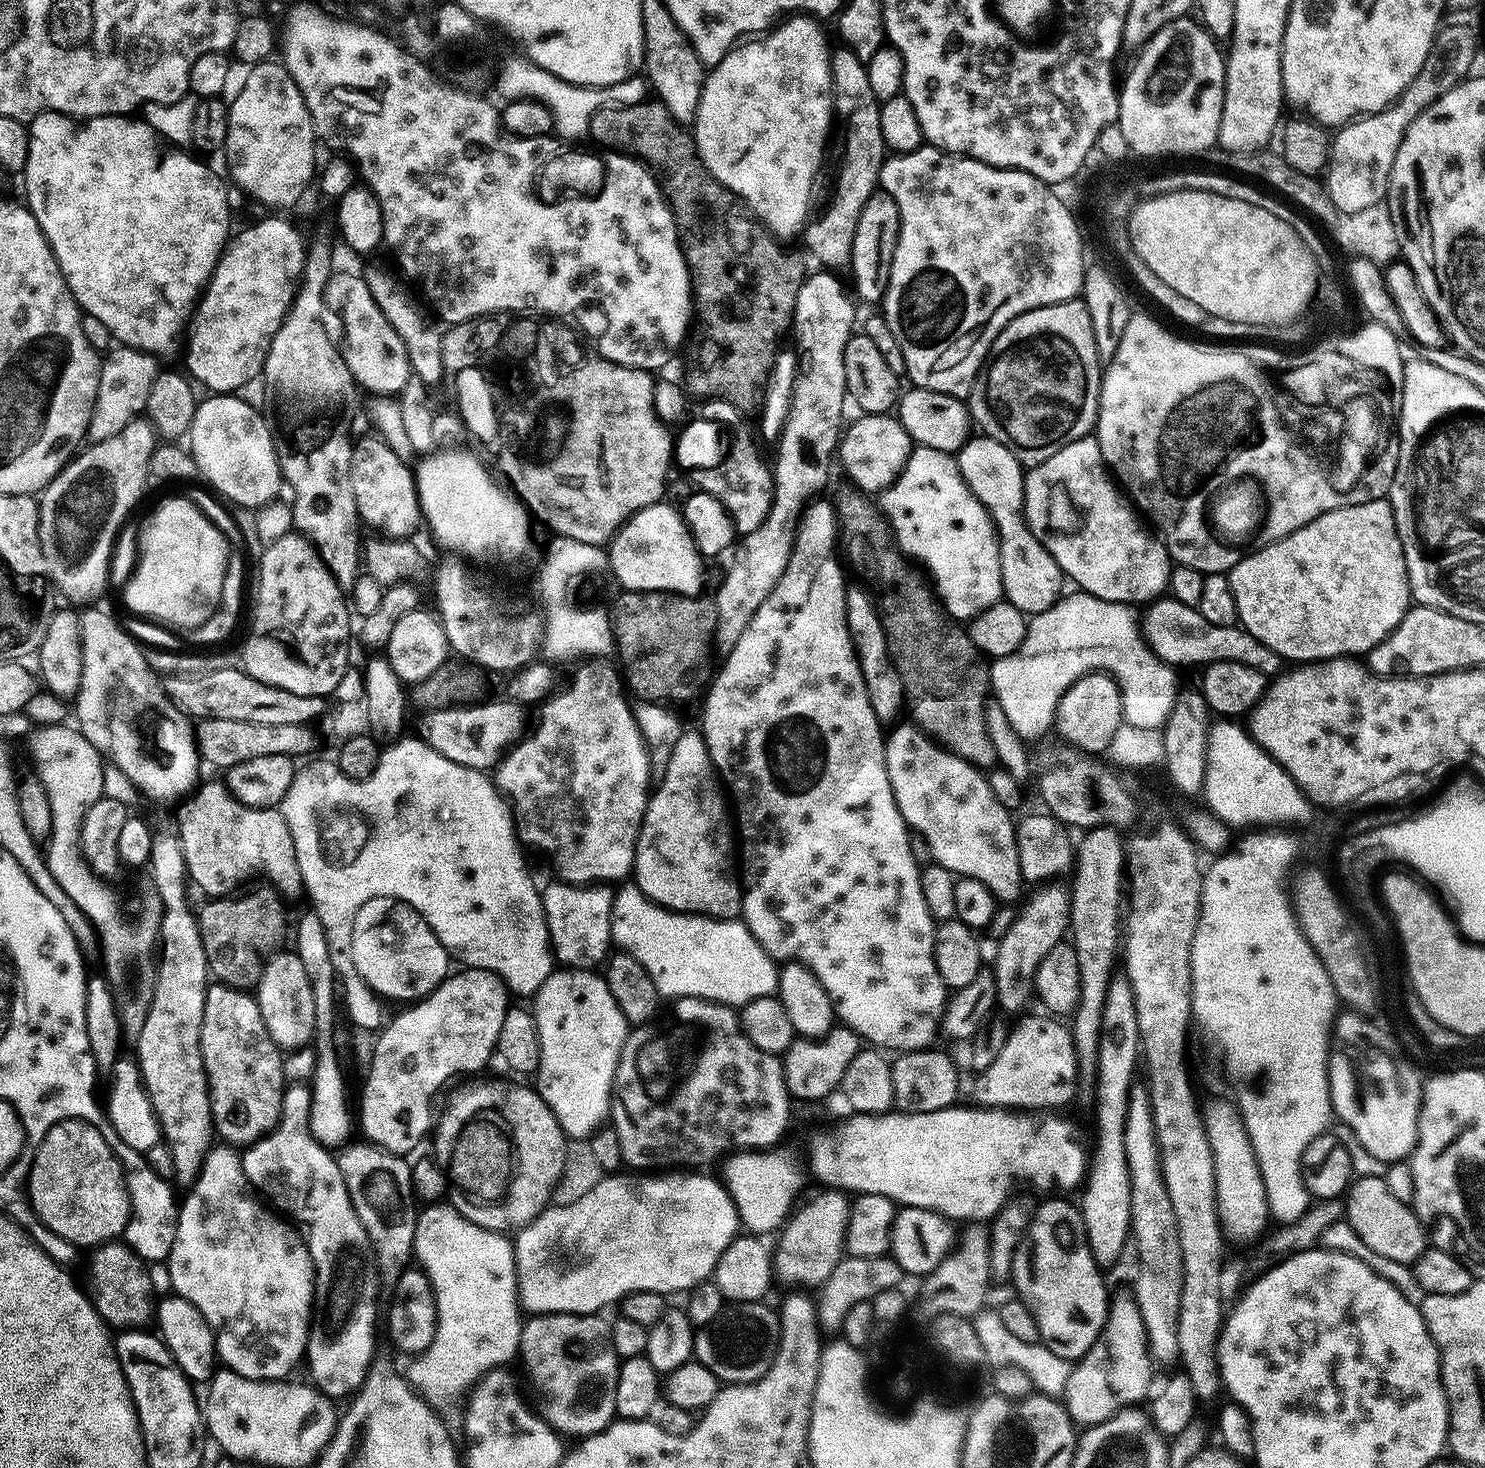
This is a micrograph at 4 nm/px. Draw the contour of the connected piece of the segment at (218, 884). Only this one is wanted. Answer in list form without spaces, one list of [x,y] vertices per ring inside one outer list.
[[[212,780],[209,784],[202,784],[187,797],[189,800],[181,806],[180,812],[175,813],[177,826],[180,828],[179,837],[182,854],[185,856],[187,879],[193,885],[196,883],[205,892],[205,897],[215,898],[237,891],[236,868],[261,868],[273,880],[269,881],[277,892],[285,897],[301,895],[304,879],[294,850],[294,838],[290,834],[290,826],[286,826],[286,818],[281,814],[279,807],[251,808],[228,789],[227,783],[220,781],[219,784],[218,781]]]

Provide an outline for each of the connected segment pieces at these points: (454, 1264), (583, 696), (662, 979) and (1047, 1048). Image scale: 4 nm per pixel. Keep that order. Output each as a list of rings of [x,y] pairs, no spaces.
[[[437,1202],[429,1204],[423,1209],[425,1212],[420,1212],[417,1215],[417,1226],[416,1226],[416,1241],[415,1241],[415,1259],[420,1259],[428,1280],[432,1283],[432,1294],[436,1297],[436,1333],[434,1338],[430,1342],[430,1346],[425,1352],[419,1353],[415,1357],[416,1360],[412,1365],[409,1366],[408,1372],[406,1371],[406,1379],[409,1384],[412,1385],[413,1389],[419,1395],[423,1396],[425,1402],[428,1403],[431,1408],[437,1410],[443,1410],[448,1408],[451,1404],[456,1404],[465,1399],[471,1393],[474,1385],[483,1378],[483,1376],[491,1372],[494,1368],[507,1365],[508,1360],[517,1359],[520,1350],[520,1329],[522,1327],[522,1305],[520,1303],[520,1282],[516,1273],[516,1250],[513,1241],[509,1239],[503,1232],[495,1232],[493,1228],[484,1228],[480,1224],[470,1222],[465,1218],[463,1211],[459,1208],[452,1207],[451,1203],[448,1202]]]
[[[588,658],[572,676],[570,684],[562,692],[551,695],[540,707],[540,718],[533,736],[524,742],[515,743],[501,757],[501,761],[494,770],[494,784],[501,795],[509,802],[510,811],[513,815],[513,823],[516,826],[517,839],[523,847],[534,848],[546,855],[552,856],[552,864],[561,881],[570,885],[579,886],[604,886],[610,881],[623,881],[624,875],[633,871],[636,862],[636,843],[640,837],[640,827],[644,821],[644,815],[648,810],[650,799],[650,787],[652,784],[650,776],[650,757],[647,745],[635,720],[633,707],[628,704],[623,694],[626,688],[619,671],[606,660],[606,658]]]
[[[628,882],[624,886],[624,892],[617,891],[612,898],[612,940],[617,949],[634,954],[634,958],[646,966],[646,974],[654,978],[654,986],[661,997],[697,996],[700,1000],[715,1000],[718,1004],[743,1006],[776,992],[777,961],[768,956],[766,950],[762,950],[743,919],[716,920],[712,916],[674,912],[653,902],[635,883]]]
[[[1023,1015],[1016,1029],[1009,1031],[998,1058],[975,1077],[977,1105],[986,1108],[1060,1110],[1076,1096],[1076,1076],[1081,1075],[1076,1046],[1067,1023],[1051,1015]]]

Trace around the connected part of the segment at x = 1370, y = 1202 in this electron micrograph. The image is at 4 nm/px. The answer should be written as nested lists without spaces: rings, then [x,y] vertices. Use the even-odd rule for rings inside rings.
[[[1381,1176],[1359,1177],[1346,1194],[1345,1215],[1347,1223],[1362,1238],[1370,1250],[1385,1255],[1396,1262],[1413,1265],[1428,1248],[1423,1223],[1415,1211],[1407,1204],[1397,1200],[1389,1192],[1386,1181]]]

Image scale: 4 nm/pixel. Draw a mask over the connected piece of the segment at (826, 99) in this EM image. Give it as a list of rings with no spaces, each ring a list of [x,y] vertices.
[[[793,15],[791,18],[785,19],[779,26],[773,27],[763,38],[741,43],[728,52],[726,58],[722,58],[722,62],[711,65],[710,71],[704,77],[704,89],[700,95],[694,121],[696,149],[700,151],[702,162],[708,167],[710,174],[714,174],[714,178],[719,184],[726,186],[743,201],[750,209],[751,215],[759,220],[769,232],[780,238],[792,236],[795,232],[797,235],[801,231],[802,225],[809,219],[808,199],[812,196],[812,183],[816,180],[816,171],[819,170],[820,159],[824,156],[824,139],[828,136],[828,127],[833,127],[834,124],[830,47],[828,48],[824,42],[824,36],[816,24],[819,23],[815,19],[807,18],[805,15]]]

